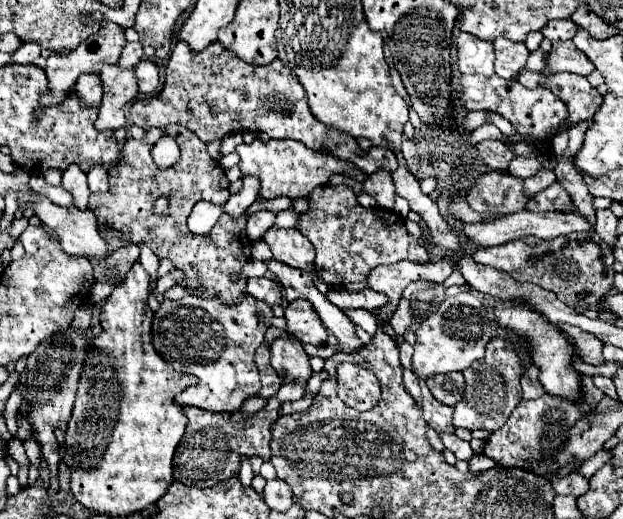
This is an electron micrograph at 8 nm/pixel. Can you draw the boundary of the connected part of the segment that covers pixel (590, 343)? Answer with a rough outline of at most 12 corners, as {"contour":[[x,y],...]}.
{"contour":[[556,325],[572,343],[574,353],[602,365],[602,343],[574,325]]}

